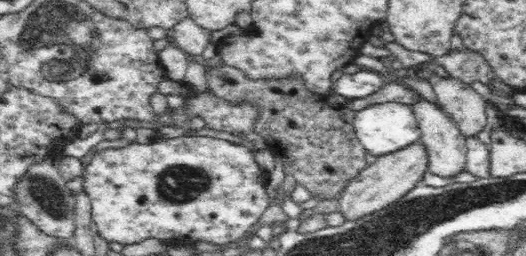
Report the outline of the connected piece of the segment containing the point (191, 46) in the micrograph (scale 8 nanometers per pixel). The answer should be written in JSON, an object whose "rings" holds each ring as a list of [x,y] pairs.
{"rings":[[[188,16],[178,25],[173,26],[170,36],[174,37],[175,41],[179,43],[179,47],[185,49],[189,55],[192,55],[192,58],[200,59],[201,53],[211,41],[212,32],[210,29],[203,29],[195,24],[193,18]]]}

